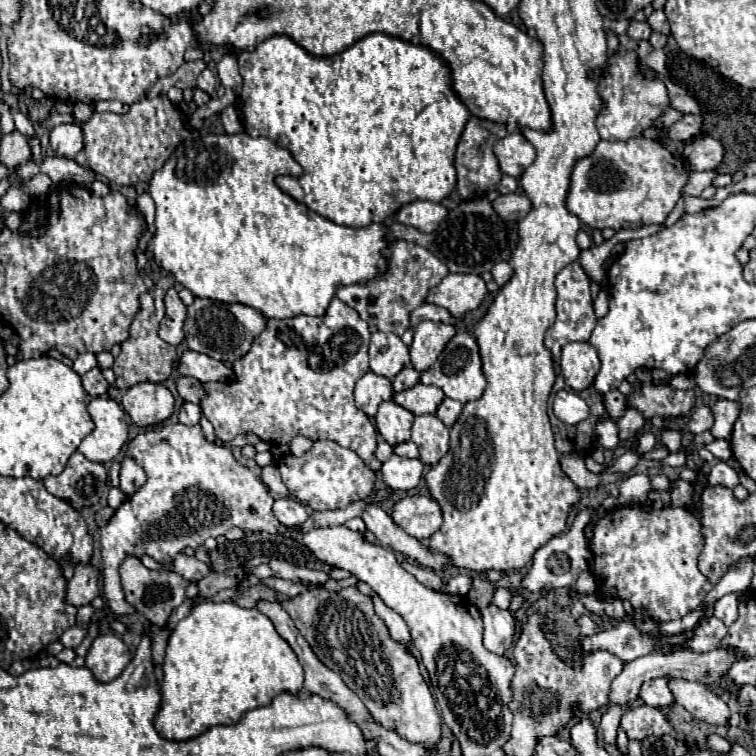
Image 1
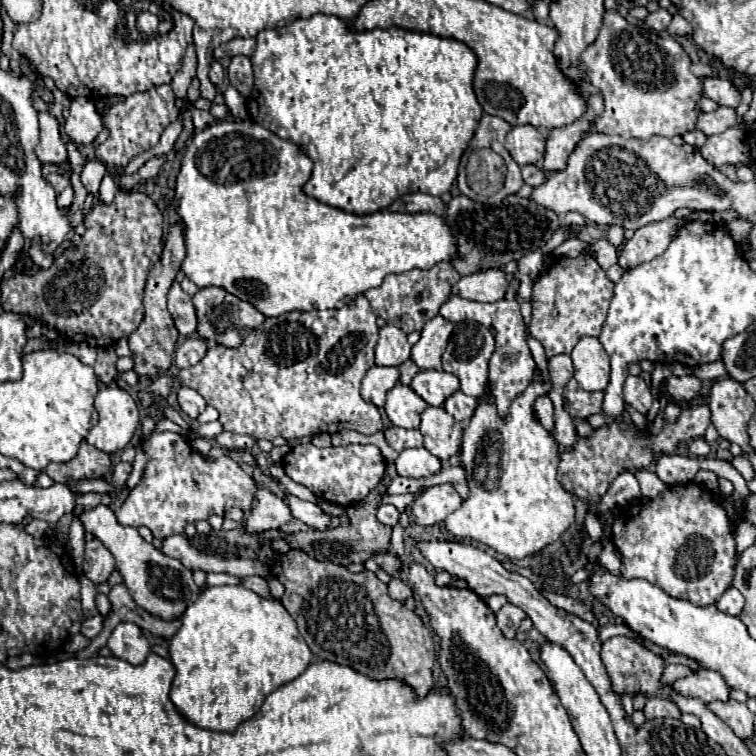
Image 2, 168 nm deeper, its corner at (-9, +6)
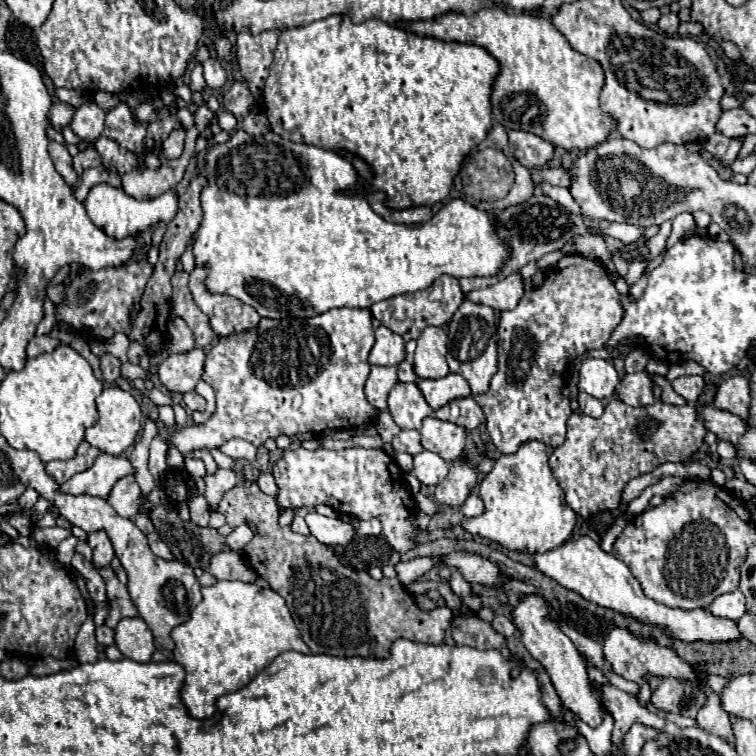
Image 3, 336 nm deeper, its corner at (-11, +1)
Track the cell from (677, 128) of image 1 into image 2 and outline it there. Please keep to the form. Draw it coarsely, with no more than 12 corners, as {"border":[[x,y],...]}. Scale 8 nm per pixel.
{"border":[[720,106],[700,114],[696,128],[706,136],[736,124],[736,110]]}

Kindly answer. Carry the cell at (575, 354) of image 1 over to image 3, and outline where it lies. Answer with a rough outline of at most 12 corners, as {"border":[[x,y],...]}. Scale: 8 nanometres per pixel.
{"border":[[584,359],[578,389],[612,397],[620,383],[612,361]]}

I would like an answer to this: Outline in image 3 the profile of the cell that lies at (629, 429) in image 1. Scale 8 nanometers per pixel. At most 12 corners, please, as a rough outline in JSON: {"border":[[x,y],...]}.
{"border":[[646,371],[624,375],[616,387],[620,401],[632,407],[654,403]]}

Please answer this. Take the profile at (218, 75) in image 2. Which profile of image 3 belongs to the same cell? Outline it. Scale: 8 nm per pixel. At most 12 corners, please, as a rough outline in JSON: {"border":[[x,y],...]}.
{"border":[[218,59],[202,63],[206,85],[222,89],[228,73]]}

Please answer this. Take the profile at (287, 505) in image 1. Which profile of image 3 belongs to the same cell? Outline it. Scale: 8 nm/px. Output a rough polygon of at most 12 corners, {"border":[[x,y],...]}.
{"border":[[308,511],[310,533],[324,545],[346,545],[352,525]]}

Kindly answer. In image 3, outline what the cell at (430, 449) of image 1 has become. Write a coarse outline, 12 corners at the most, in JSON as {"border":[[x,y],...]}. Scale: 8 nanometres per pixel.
{"border":[[436,417],[422,421],[422,447],[452,463],[466,431]]}

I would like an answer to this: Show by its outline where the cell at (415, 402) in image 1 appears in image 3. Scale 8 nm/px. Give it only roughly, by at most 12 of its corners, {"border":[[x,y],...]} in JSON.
{"border":[[458,373],[420,379],[418,389],[434,411],[470,395]]}

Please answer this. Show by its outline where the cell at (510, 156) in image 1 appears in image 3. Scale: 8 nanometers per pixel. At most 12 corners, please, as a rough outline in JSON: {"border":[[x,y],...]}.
{"border":[[508,131],[514,157],[544,167],[554,145],[534,133]]}

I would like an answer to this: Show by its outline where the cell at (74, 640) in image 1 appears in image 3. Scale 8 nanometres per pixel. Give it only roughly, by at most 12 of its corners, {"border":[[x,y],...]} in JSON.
{"border":[[106,625],[96,627],[96,641],[114,645],[114,631]]}

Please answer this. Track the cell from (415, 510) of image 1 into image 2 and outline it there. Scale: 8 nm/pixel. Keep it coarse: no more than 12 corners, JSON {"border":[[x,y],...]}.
{"border":[[452,484],[420,492],[410,518],[420,526],[444,522],[462,506]]}

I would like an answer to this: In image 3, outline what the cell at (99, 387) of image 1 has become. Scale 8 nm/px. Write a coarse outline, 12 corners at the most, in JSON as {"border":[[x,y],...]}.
{"border":[[110,353],[100,357],[102,379],[112,383],[120,377],[120,361]]}

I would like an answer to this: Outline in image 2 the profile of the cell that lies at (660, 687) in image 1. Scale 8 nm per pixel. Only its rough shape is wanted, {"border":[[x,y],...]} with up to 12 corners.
{"border":[[704,668],[676,680],[684,696],[704,702],[730,700],[732,688],[718,672]]}

